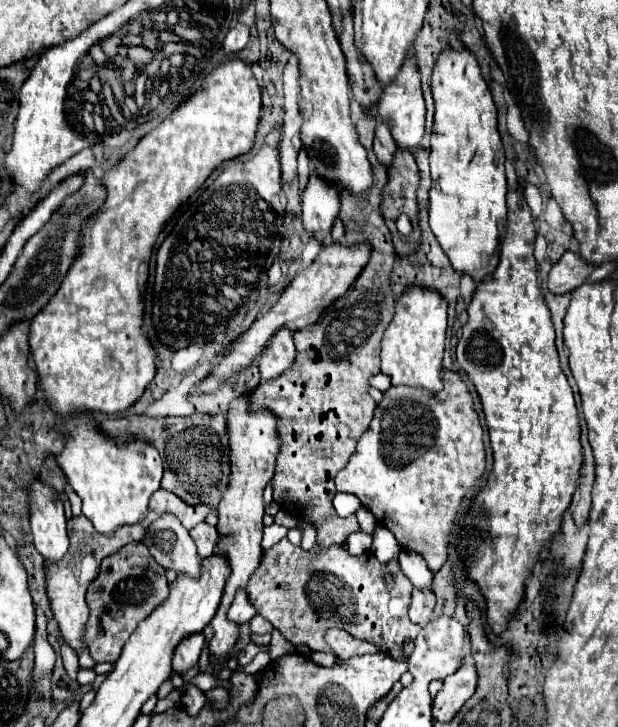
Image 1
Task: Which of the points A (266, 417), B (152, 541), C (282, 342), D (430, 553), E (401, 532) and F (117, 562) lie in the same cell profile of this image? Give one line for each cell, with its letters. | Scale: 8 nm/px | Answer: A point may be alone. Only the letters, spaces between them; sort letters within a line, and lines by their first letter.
A
B
C
D E
F

